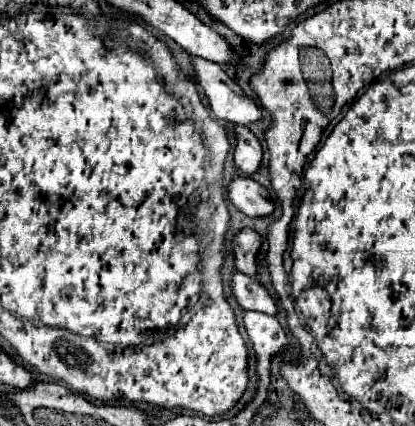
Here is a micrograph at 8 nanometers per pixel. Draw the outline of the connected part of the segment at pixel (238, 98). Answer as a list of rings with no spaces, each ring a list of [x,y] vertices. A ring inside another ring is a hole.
[[[192,58],[192,64],[198,74],[198,82],[204,88],[214,116],[228,120],[240,126],[248,126],[262,118],[260,108],[252,98],[246,98],[244,90],[232,82],[218,64],[204,58]]]

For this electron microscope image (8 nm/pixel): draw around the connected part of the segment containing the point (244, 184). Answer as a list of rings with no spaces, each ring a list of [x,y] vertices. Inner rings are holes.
[[[236,176],[228,188],[228,196],[232,204],[250,218],[270,216],[274,212],[272,196],[268,190],[248,176]]]

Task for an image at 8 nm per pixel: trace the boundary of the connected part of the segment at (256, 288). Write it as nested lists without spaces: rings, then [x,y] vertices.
[[[240,272],[234,274],[232,292],[244,310],[256,310],[268,316],[278,314],[278,306],[272,300],[272,296],[254,278],[248,278],[246,274],[240,274]]]

